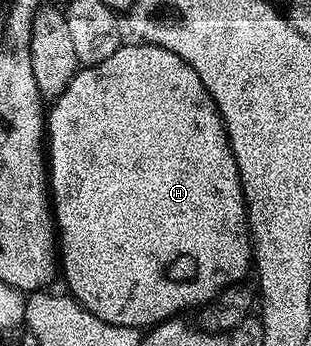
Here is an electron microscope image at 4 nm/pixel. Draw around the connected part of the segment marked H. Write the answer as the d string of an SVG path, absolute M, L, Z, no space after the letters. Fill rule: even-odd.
M146 42L123 44L119 50L112 52L112 56L108 56L108 60L104 60L95 66L79 69L78 74L72 76L68 88L64 88L60 92L60 96L49 103L45 115L46 137L44 139L44 149L48 155L48 193L54 211L56 245L60 255L60 274L64 279L64 282L66 278L67 288L65 287L65 289L68 291L69 297L78 301L78 303L80 303L88 312L92 312L92 316L100 316L100 320L104 320L108 324L133 326L135 328L149 328L186 312L182 310L190 310L193 306L196 306L195 308L206 306L217 297L222 289L226 289L229 286L233 286L243 281L242 277L245 276L246 269L249 271L252 266L252 253L249 224L246 220L246 197L242 191L242 181L240 180L240 172L238 171L239 167L234 159L234 153L230 147L230 141L226 135L226 129L222 123L222 117L216 108L216 104L212 100L212 96L204 88L200 76L196 76L196 72L192 72L192 68L188 64L184 64L184 60L180 60L180 56L176 56L176 52L168 52L168 48L150 46Z

